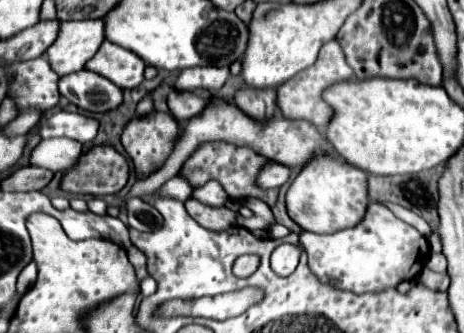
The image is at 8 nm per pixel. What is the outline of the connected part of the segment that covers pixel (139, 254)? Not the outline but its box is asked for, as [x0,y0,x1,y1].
[127,246,149,283]

